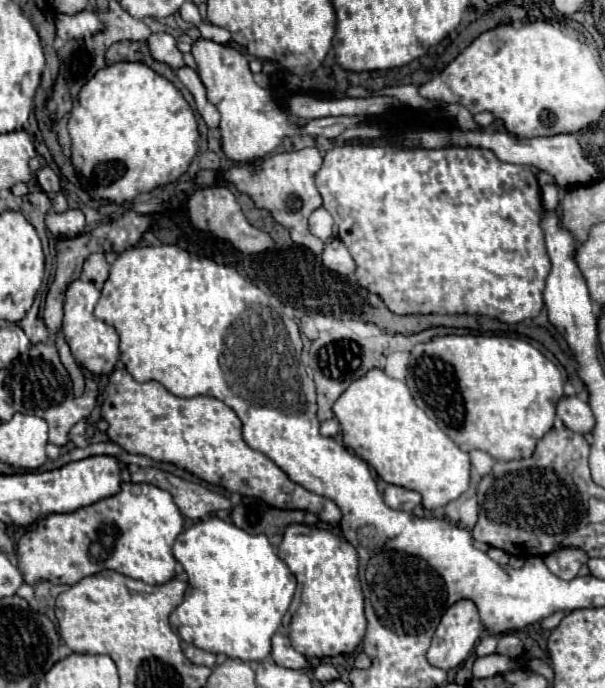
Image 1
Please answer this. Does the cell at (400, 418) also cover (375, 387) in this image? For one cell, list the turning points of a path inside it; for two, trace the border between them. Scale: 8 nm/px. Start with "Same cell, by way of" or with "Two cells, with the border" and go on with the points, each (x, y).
Same cell, by way of (375, 397)

